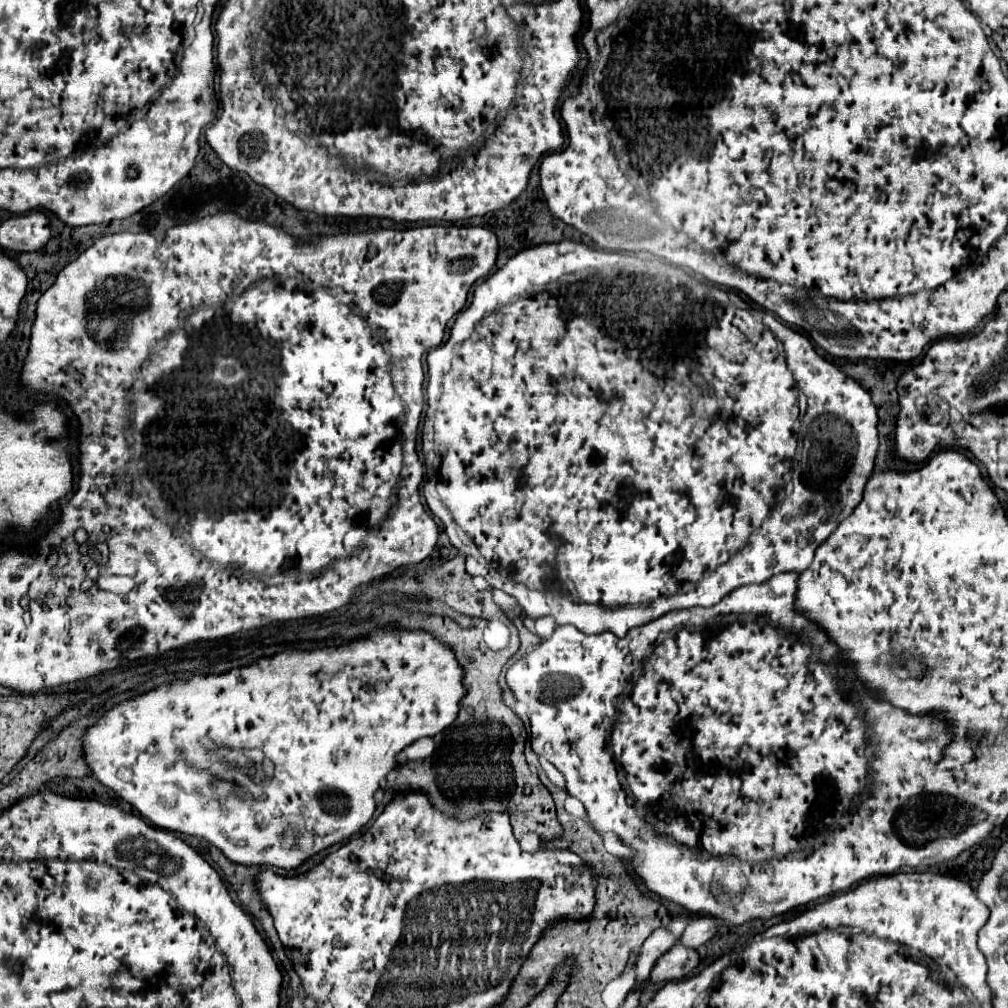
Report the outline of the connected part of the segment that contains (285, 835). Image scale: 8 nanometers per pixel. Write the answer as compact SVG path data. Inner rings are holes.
M381 627L373 629L367 637L359 637L341 647L325 647L315 651L287 649L273 657L261 657L251 665L233 667L227 673L193 675L189 679L163 683L147 693L121 701L107 713L103 713L99 721L93 727L89 727L81 737L81 749L85 763L93 771L93 775L105 787L115 791L123 801L133 805L153 825L169 831L179 831L185 835L203 837L211 841L215 847L219 847L233 863L239 865L271 865L291 871L303 865L315 853L349 839L369 823L377 807L375 793L381 787L381 781L387 779L387 775L401 765L397 755L417 739L441 733L445 727L449 727L449 723L453 723L453 719L457 719L457 711L461 709L459 703L465 697L465 685L461 683L463 675L465 673L461 671L461 663L457 663L457 657L453 657L453 647L437 643L437 639L433 639L433 635L429 635L427 631ZM261 757L263 761L271 763L271 773L261 773L261 769L257 769L255 759ZM221 767L233 767L233 771L225 773L225 769Z

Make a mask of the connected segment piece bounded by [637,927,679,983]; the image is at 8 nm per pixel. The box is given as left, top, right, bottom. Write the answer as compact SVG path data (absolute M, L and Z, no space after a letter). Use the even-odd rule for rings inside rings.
M659 927L657 931L651 933L651 937L643 943L641 959L639 959L639 963L637 963L637 983L643 983L643 981L649 977L655 961L657 961L665 951L669 951L669 947L673 947L675 943L679 943L679 937L673 935L673 933L671 933L669 929L665 929L665 927Z

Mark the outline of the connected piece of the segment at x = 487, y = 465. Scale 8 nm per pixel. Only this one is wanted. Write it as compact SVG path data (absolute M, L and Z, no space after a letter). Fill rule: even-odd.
M575 241L543 243L543 245L537 245L537 247L523 249L515 257L511 257L497 273L487 277L483 283L479 283L475 287L471 305L457 317L455 325L451 327L449 339L443 345L429 351L429 355L427 355L427 363L429 363L427 403L429 403L429 411L427 411L425 425L423 425L423 455L425 455L423 495L425 495L425 501L427 501L429 509L431 509L431 513L437 515L443 521L445 533L447 533L449 541L453 543L453 547L457 547L467 557L469 575L481 575L481 577L485 577L489 581L491 587L501 589L501 591L509 593L511 597L515 597L517 603L523 607L523 611L531 619L553 617L557 625L575 625L577 629L581 629L585 633L611 631L617 637L625 637L629 629L645 625L649 621L655 621L655 619L663 617L669 611L691 609L691 607L713 607L723 597L727 597L729 593L733 593L735 589L739 589L743 585L763 583L763 581L771 579L777 573L789 573L789 571L801 573L801 571L805 571L813 561L815 549L835 531L835 527L859 505L859 501L863 497L863 487L865 487L865 483L867 483L867 479L869 479L869 475L873 471L873 461L875 461L875 453L877 453L877 447L879 447L879 439L877 439L877 407L873 405L871 395L859 383L855 383L851 377L843 375L833 363L825 361L813 349L813 345L811 345L811 341L807 336L798 331L791 331L789 327L785 327L785 329L781 327L781 331L775 337L775 331L771 331L771 327L765 325L765 319L763 319L765 313L763 311L761 311L761 315L757 315L755 309L741 307L741 305L749 305L749 303L745 303L733 291L723 291L717 285L711 287L711 283L707 279L703 279L703 277L699 277L699 279L695 277L695 291L693 291L693 277L681 267L673 267L673 265L669 265L665 261L659 261L659 259L637 259L633 255L623 257L621 253L591 249L591 247L587 247L583 243L575 243ZM779 341L783 343L787 353L779 351ZM795 387L803 395L807 395L807 413L803 417L803 435L801 435L799 449L797 449L797 433L795 433L795 427L797 427L799 419L795 419L793 425L791 425L791 419L789 419L789 425L775 427L775 399L777 401L781 401L781 399L791 401L791 397L775 397L775 395L791 395L791 389L795 389ZM789 479L791 479L791 491L787 491L787 497L785 497L785 485L787 485Z

